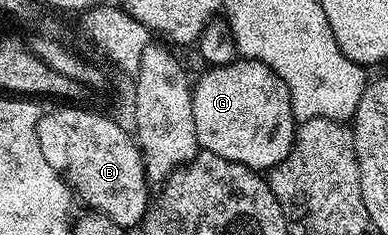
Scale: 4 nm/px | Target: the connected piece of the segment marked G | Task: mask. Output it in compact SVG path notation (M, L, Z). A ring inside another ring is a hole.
M233 60L227 66L209 65L204 75L200 79L195 79L192 88L192 103L194 104L194 128L200 141L201 150L208 150L214 156L222 156L225 160L234 160L234 164L246 164L246 168L257 172L267 172L276 166L290 152L292 142L296 139L296 127L298 125L296 117L292 115L292 105L290 104L290 92L286 88L284 81L273 72L270 67L255 60Z

